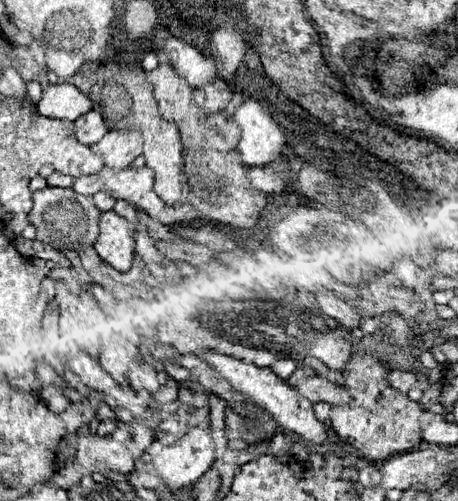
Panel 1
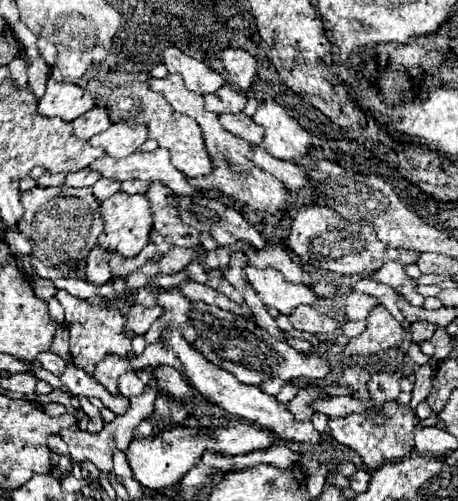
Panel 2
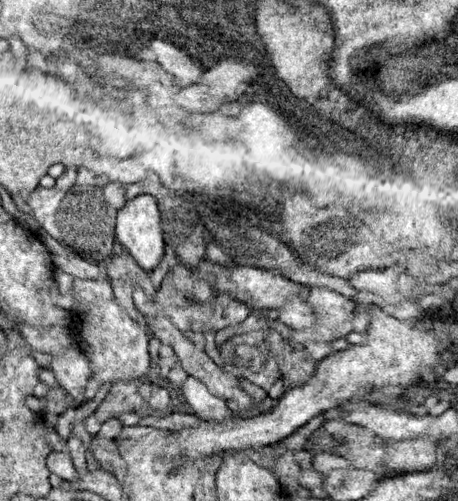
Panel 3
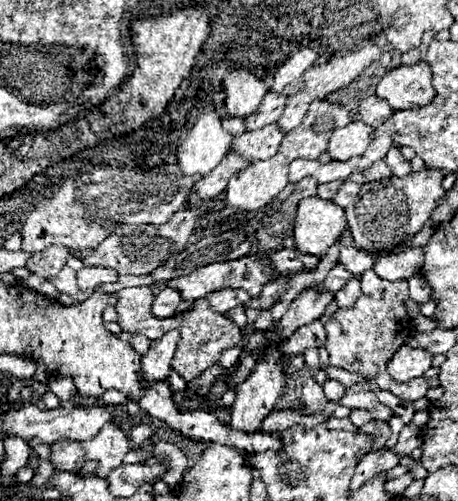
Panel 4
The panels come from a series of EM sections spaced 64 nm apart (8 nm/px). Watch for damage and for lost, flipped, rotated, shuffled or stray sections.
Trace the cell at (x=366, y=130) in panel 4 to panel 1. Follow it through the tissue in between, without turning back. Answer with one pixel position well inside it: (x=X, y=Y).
(x=119, y=149)

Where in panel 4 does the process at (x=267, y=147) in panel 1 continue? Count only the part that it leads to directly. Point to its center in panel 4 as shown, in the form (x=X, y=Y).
(x=206, y=145)

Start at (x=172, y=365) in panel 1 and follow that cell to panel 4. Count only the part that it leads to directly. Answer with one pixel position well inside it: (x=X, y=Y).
(x=254, y=399)

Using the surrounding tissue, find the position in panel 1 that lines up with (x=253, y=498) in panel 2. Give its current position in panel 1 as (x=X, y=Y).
(x=260, y=490)

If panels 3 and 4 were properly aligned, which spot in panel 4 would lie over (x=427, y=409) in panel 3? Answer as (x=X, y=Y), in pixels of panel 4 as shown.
(x=53, y=405)

